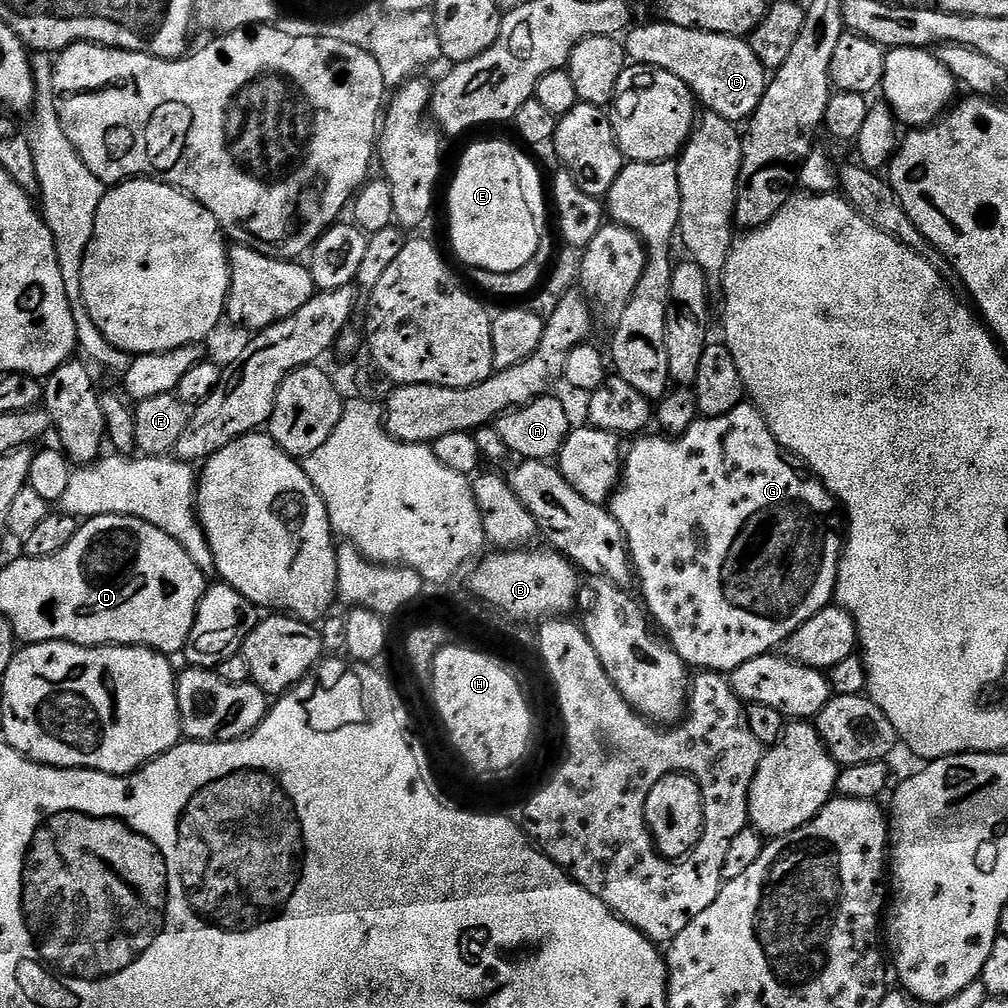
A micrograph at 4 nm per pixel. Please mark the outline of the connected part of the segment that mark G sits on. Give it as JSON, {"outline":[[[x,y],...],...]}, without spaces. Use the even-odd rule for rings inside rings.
{"outline":[[[751,402],[739,404],[730,410],[730,414],[698,418],[690,430],[686,430],[686,434],[675,438],[663,434],[648,435],[641,435],[629,452],[627,449],[622,460],[620,486],[613,492],[610,501],[612,517],[618,522],[624,532],[624,541],[628,543],[628,555],[632,558],[632,571],[638,584],[640,580],[639,595],[643,607],[655,627],[665,632],[663,635],[667,643],[684,659],[689,669],[731,674],[738,666],[742,666],[742,662],[750,662],[750,658],[766,656],[779,649],[790,638],[790,634],[798,630],[798,626],[833,603],[842,551],[842,520],[838,515],[838,501],[824,489],[822,481],[801,460],[785,450],[778,438],[770,434],[770,426],[766,426],[762,414]]]}

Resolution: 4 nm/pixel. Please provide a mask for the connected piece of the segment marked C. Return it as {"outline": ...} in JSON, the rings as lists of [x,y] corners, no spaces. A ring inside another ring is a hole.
{"outline":[[[659,22],[651,23],[637,23],[623,37],[624,50],[631,63],[670,70],[674,78],[682,78],[682,82],[686,82],[693,96],[707,111],[722,118],[744,122],[755,114],[758,102],[762,102],[764,90],[768,87],[769,77],[747,39],[710,34],[702,30],[682,30],[682,26]]]}

